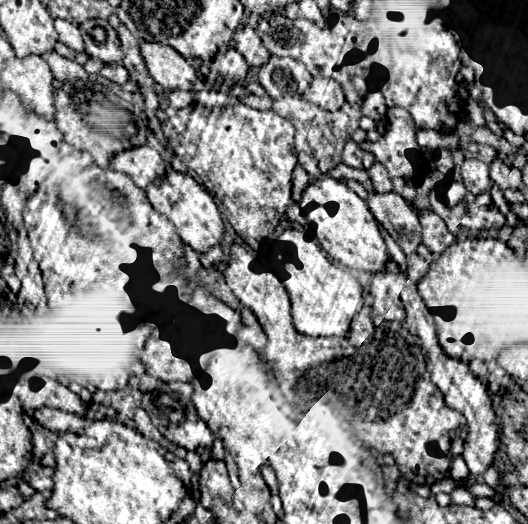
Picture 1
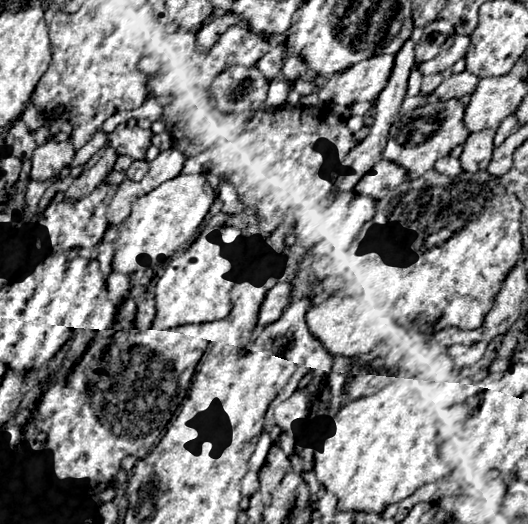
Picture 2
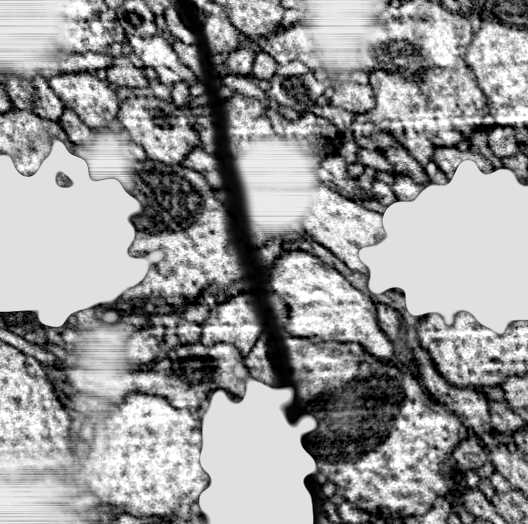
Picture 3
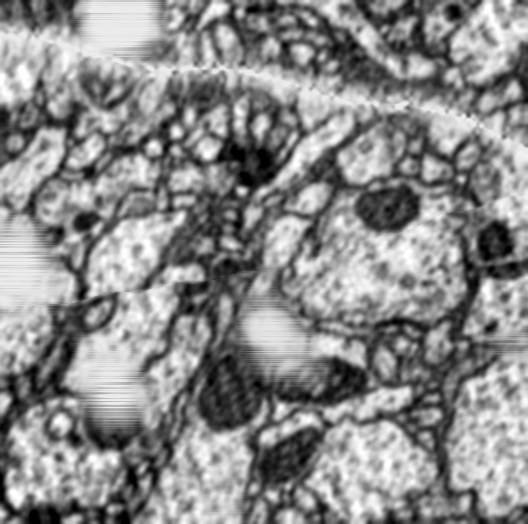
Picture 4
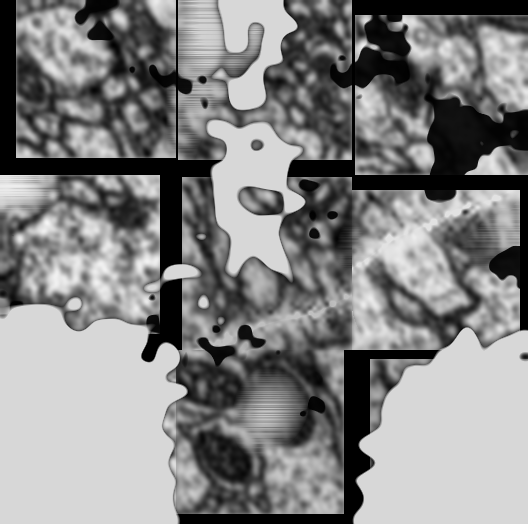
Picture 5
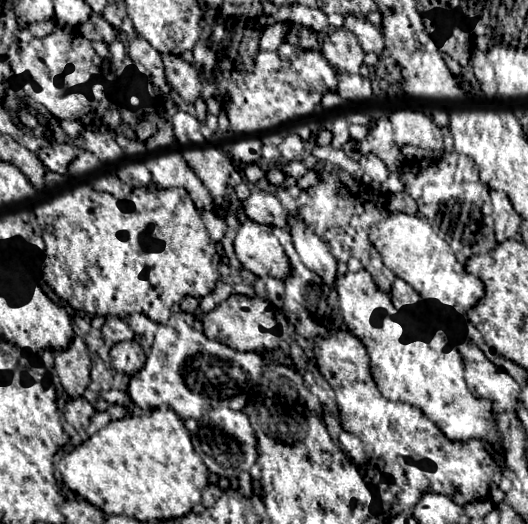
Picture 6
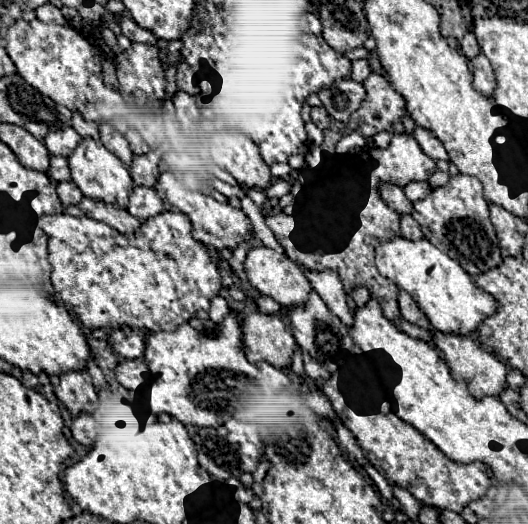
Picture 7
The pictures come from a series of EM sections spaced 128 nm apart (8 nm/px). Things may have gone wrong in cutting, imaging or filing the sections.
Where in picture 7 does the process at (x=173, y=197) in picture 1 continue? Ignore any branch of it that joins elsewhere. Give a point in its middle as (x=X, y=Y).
(x=273, y=274)

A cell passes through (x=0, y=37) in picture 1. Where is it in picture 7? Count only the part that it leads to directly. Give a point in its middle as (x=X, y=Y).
(x=100, y=174)

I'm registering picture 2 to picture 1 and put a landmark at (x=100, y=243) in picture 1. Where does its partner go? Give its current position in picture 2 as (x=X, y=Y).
(x=448, y=237)

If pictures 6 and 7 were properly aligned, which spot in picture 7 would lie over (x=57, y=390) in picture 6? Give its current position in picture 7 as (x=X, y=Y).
(x=59, y=403)

